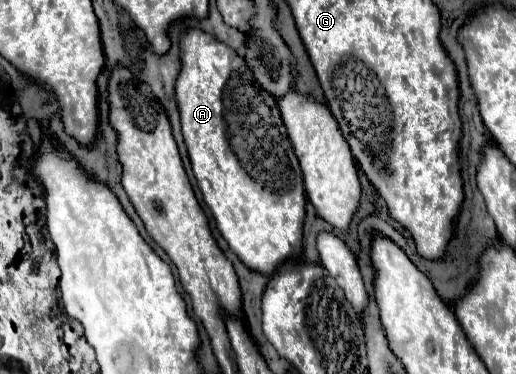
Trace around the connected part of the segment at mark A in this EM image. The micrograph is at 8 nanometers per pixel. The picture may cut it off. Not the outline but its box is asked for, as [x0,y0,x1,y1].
[176,28,306,276]

